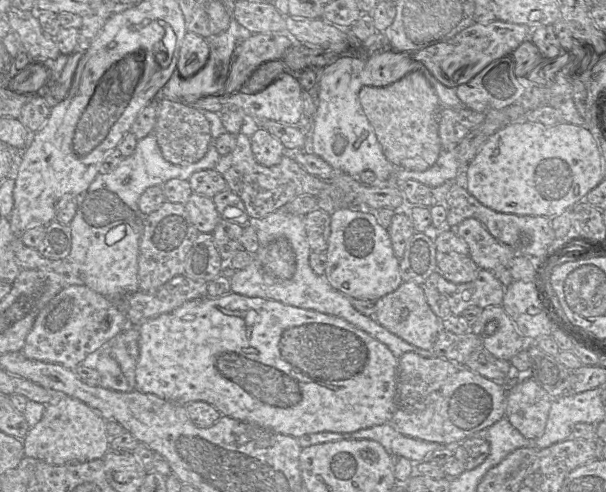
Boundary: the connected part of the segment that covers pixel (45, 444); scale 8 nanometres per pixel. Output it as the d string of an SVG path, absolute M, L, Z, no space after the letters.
M59 395L45 407L41 420L22 439L24 455L51 465L63 465L102 459L110 450L106 420L78 399Z

